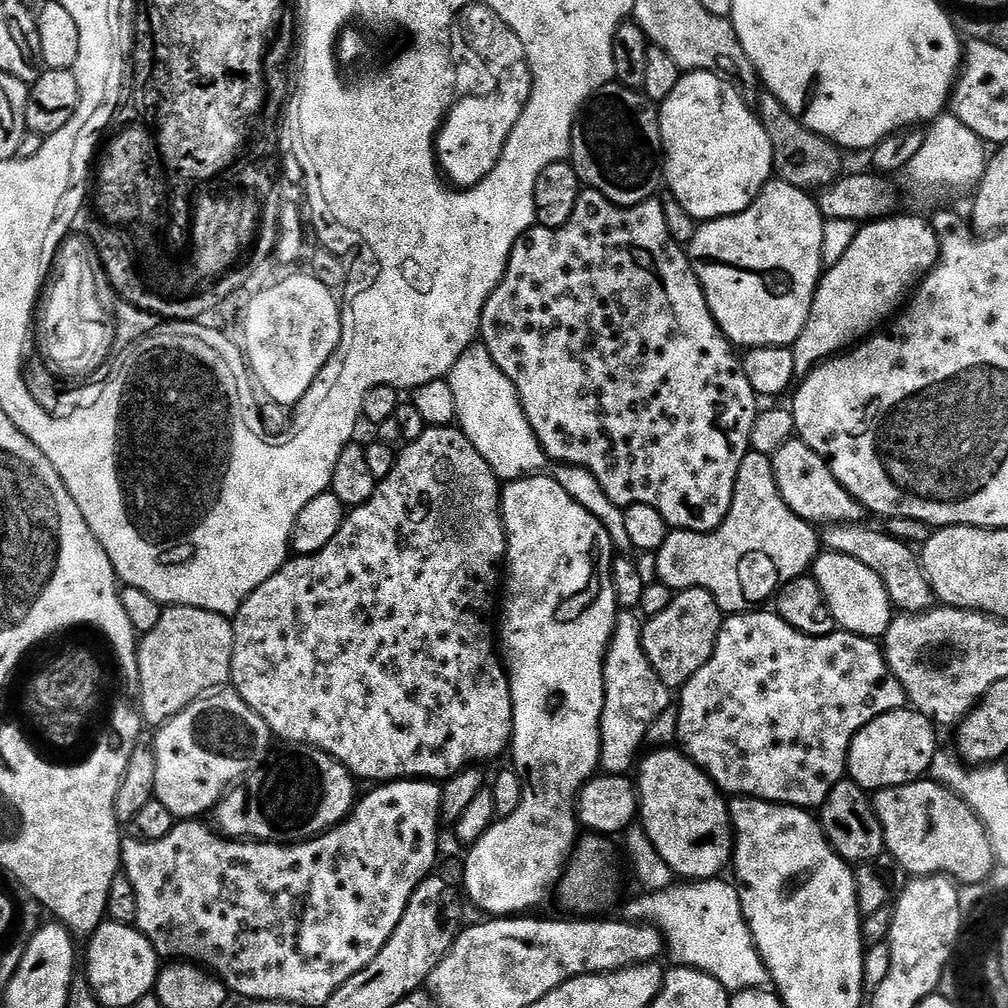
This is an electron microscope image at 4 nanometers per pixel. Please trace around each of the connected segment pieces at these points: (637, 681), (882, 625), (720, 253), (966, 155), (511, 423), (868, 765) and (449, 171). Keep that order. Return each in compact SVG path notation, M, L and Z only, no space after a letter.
M621 611L616 618L612 641L608 643L608 653L604 656L604 709L600 719L600 768L610 776L631 773L631 768L633 771L641 755L640 743L643 745L647 741L650 722L654 722L654 718L658 718L658 714L662 714L662 710L669 708L674 700L673 693L654 674L640 646L643 633L641 617L635 611Z
M824 550L816 557L810 575L826 598L826 606L836 620L837 629L869 638L883 638L888 633L894 609L886 594L886 586L882 586L882 578L878 578L874 570L862 566L862 562L854 558L846 558L846 554Z
M771 179L746 210L720 220L706 220L697 227L686 255L704 291L708 310L716 320L720 334L740 350L750 348L786 348L796 343L806 326L822 269L822 234L826 221L815 199L790 182Z
M941 114L931 121L922 142L922 150L918 150L918 154L914 154L913 160L908 163L906 177L910 183L917 184L920 188L972 190L983 178L989 159L990 152L985 141L980 140L978 134L970 130L970 126L962 126L956 116Z
M473 346L454 362L452 371L446 377L450 390L454 390L454 406L456 407L456 424L461 432L470 438L474 450L486 458L490 470L494 470L497 480L511 482L523 480L526 476L534 476L545 471L550 461L544 455L544 449L540 447L536 436L532 432L524 411L520 406L520 395L514 390L514 386L504 377L502 372L494 366L490 354L483 346Z
M905 706L882 714L858 730L852 739L847 775L857 786L872 794L921 779L931 769L938 751L936 732L937 725L911 707Z
M521 62L502 73L489 97L466 96L453 103L437 132L433 147L437 169L453 187L467 190L492 174L530 93L532 74L527 63Z

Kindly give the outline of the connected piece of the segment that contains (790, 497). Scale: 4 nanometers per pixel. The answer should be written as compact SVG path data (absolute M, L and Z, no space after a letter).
M793 438L770 457L772 470L780 496L798 514L798 518L808 521L813 526L830 524L855 524L863 521L866 510L832 476L832 471L824 459L800 439Z

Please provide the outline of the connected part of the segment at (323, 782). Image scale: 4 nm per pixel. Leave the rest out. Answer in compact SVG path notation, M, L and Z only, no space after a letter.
M292 746L287 750L289 752L280 752L277 756L269 755L259 765L255 775L245 776L242 782L237 783L221 799L214 812L217 824L215 827L225 837L233 840L255 840L265 844L299 844L302 840L313 840L315 836L321 836L348 817L358 799L358 784L352 773L340 761L317 748Z

